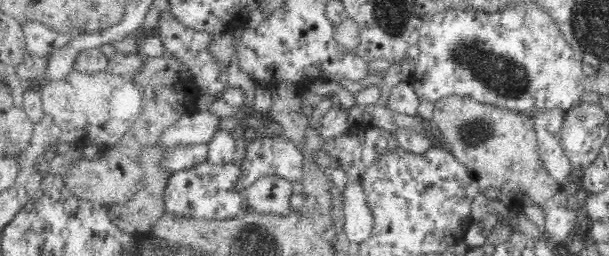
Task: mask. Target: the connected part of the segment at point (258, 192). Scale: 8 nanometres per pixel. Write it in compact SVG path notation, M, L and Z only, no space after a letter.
M262 174L256 181L247 184L244 192L246 209L267 212L276 211L277 214L288 214L291 211L289 198L291 195L291 181L280 174Z

